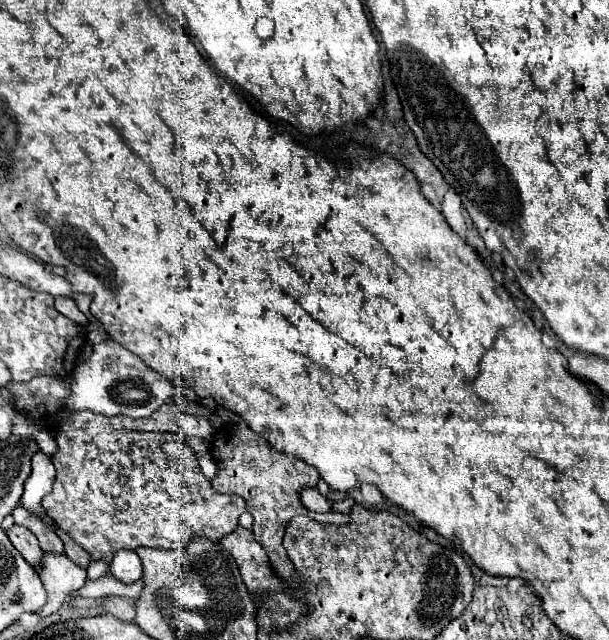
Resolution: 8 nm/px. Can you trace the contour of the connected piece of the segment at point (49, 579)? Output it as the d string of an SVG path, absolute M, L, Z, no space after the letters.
M46 554L42 568L44 572L40 574L40 580L44 582L48 600L40 612L40 618L46 618L54 614L74 590L80 590L84 586L86 570L70 562L66 556L58 554Z

